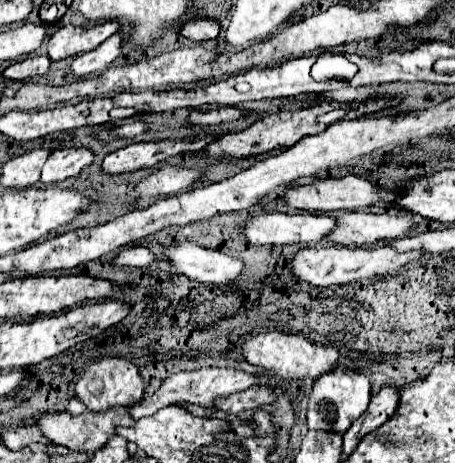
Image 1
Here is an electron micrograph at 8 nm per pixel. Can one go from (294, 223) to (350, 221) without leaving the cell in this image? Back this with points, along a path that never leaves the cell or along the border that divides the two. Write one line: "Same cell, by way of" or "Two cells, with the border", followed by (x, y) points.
Two cells, with the border (329, 214), (331, 217), (334, 217), (338, 223), (337, 229), (335, 229), (333, 233), (329, 235), (329, 239), (331, 240), (332, 244)

